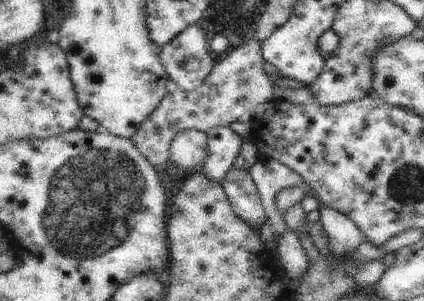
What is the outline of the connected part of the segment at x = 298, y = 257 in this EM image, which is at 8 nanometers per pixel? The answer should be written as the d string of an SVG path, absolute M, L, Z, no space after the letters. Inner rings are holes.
M286 230L275 245L279 253L279 265L285 270L287 279L295 281L303 278L309 270L309 258L297 233Z

